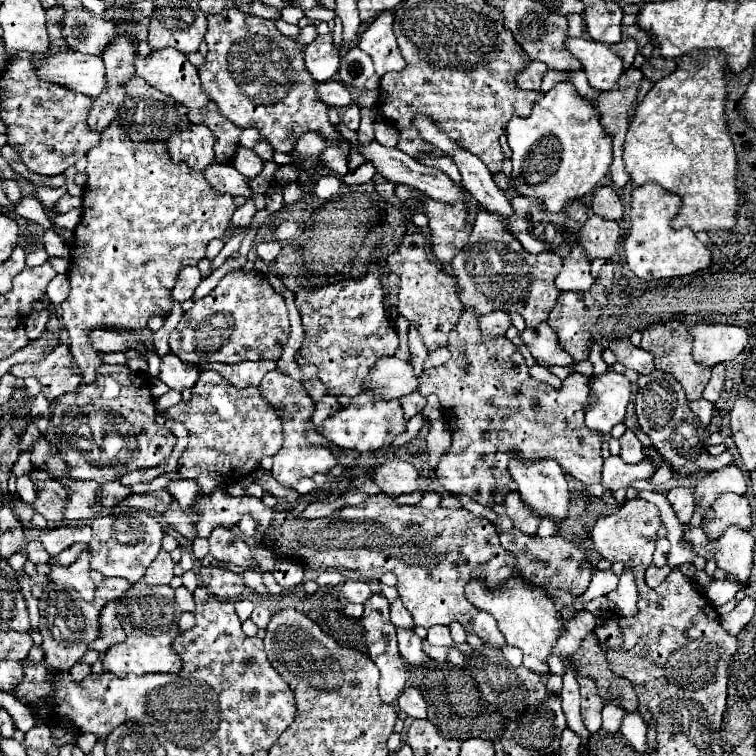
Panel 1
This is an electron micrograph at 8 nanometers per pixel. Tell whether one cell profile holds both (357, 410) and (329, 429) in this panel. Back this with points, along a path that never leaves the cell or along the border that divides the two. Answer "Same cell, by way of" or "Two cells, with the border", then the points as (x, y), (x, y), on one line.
Same cell, by way of (340, 415)

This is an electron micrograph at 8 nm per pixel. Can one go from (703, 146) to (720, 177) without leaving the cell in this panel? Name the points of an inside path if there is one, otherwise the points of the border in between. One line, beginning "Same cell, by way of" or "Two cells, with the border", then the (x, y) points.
Same cell, by way of (708, 165)

